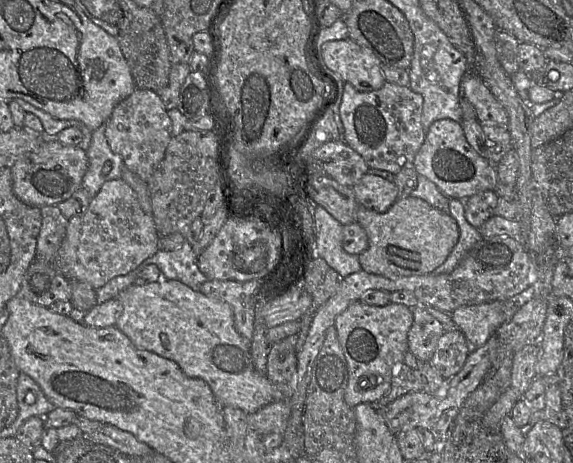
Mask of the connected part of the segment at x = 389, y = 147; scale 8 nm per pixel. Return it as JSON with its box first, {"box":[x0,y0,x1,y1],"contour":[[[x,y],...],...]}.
{"box":[339,82,426,174],"contour":[[[345,82],[339,106],[342,140],[364,159],[369,168],[397,174],[405,167],[413,167],[414,158],[424,143],[426,132],[422,113],[423,97],[410,87],[386,82],[378,90],[361,92]]]}

